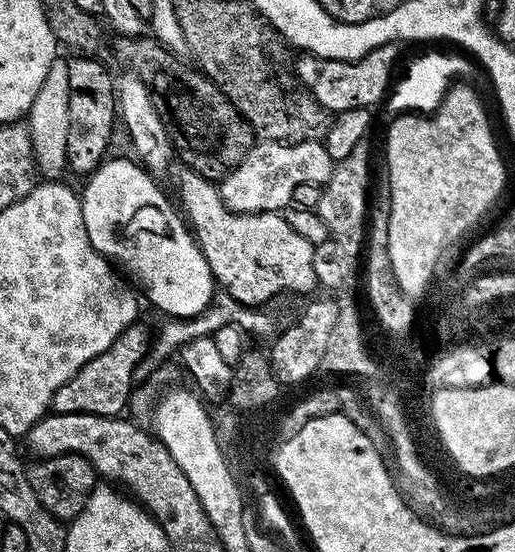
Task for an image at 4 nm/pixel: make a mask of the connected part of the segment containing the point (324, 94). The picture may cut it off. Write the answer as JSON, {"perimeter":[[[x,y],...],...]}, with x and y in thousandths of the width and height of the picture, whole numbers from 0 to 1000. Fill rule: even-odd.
{"perimeter":[[[755,76],[717,91],[705,105],[687,112],[670,112],[650,105],[623,105],[612,98],[588,96],[586,107],[569,114],[567,125],[583,150],[623,192],[649,207],[658,207],[683,196],[726,196],[751,176],[761,156],[757,132],[773,112],[775,78]],[[586,147],[586,149],[584,149]]]}

